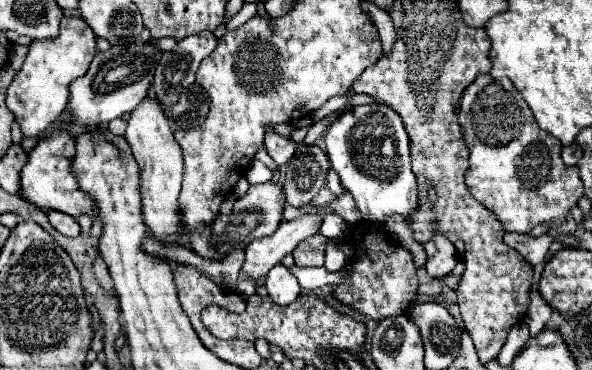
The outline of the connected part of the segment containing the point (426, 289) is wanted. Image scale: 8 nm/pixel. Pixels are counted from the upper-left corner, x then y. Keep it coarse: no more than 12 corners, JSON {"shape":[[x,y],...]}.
{"shape":[[433,278],[427,284],[419,284],[419,294],[437,296],[442,293],[441,278]]}

